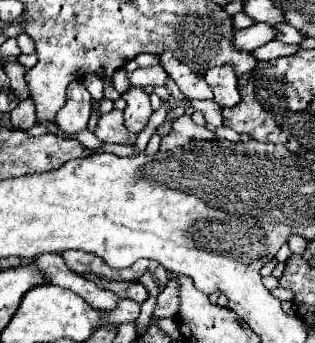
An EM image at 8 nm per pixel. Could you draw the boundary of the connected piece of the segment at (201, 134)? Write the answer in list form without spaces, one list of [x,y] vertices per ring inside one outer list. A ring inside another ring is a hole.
[[[182,115],[180,119],[176,119],[176,121],[174,121],[170,135],[162,137],[160,149],[162,149],[162,151],[170,151],[170,149],[174,149],[174,147],[188,145],[190,141],[198,141],[198,139],[212,139],[212,137],[214,137],[214,133],[212,133],[212,131],[208,131],[206,127],[196,125],[188,115]]]

